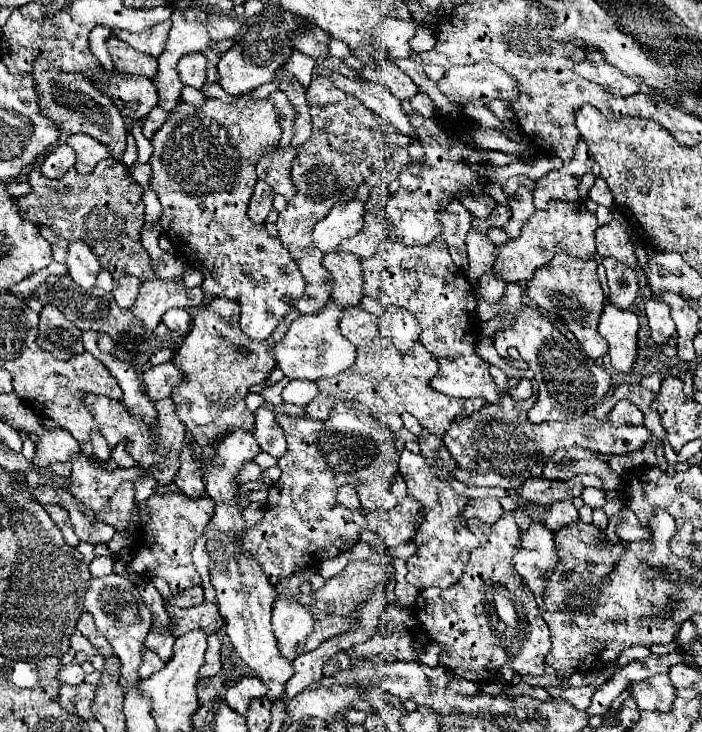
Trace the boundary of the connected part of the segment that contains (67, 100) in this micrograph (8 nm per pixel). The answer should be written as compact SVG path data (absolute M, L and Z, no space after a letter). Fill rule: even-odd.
M42 52L34 64L34 80L36 80L36 90L40 92L40 106L44 110L44 116L54 120L68 134L82 132L92 136L94 140L110 148L110 156L114 160L118 162L122 160L128 136L124 118L120 116L118 108L112 104L108 96L104 96L92 82L88 84L84 74L64 74L52 68L48 62L48 54Z

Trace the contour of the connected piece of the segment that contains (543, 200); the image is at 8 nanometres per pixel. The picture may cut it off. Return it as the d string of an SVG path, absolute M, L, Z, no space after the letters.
M584 140L578 142L576 154L562 168L552 170L542 180L538 180L534 190L534 206L536 210L544 210L552 198L564 202L576 202L580 198L578 184L580 178L588 172L594 172L594 160L588 152L588 144Z

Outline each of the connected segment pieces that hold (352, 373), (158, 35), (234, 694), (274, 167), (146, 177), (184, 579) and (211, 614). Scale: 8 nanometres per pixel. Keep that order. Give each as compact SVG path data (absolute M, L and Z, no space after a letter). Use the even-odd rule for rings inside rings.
M360 306L346 308L338 326L340 326L342 336L356 346L356 360L354 360L352 368L340 372L338 376L316 380L318 396L304 408L304 412L310 418L326 420L328 414L332 414L332 406L338 402L344 402L344 400L362 402L364 406L368 406L368 410L372 412L376 422L390 428L395 437L396 450L398 450L398 454L401 454L405 443L416 440L416 435L404 426L404 420L402 420L404 412L412 414L432 434L444 436L448 430L448 424L452 422L454 416L472 414L474 410L480 410L486 404L480 398L462 400L462 398L450 398L446 394L436 392L430 386L430 380L438 372L438 362L434 360L434 356L428 356L428 350L422 344L416 344L414 354L402 356L386 338L380 336L376 322L378 322L378 318L374 314L362 310Z
M162 22L152 26L150 30L132 34L132 32L124 32L124 30L112 30L120 40L128 42L132 48L150 54L150 56L158 56L164 50L164 44L168 40L168 32L170 32L170 22Z
M244 676L232 688L226 690L226 702L238 714L246 714L250 700L266 696L266 692L268 692L268 686L264 686L264 682L260 678L256 678L256 676Z
M288 146L284 152L276 148L274 152L266 152L256 166L258 178L270 184L272 190L276 194L282 194L286 200L292 200L296 194L296 186L292 184L292 176L290 176L294 158L296 158L296 150L292 146Z
M135 162L132 168L130 168L130 174L134 176L134 180L136 180L140 186L148 186L148 188L150 188L152 168L150 168L149 163Z
M152 494L148 500L148 528L140 536L140 546L134 550L132 570L144 578L164 578L170 584L172 594L180 594L186 588L198 586L200 574L192 562L194 538L204 532L214 516L214 504L210 498L190 500L184 494Z
M202 602L186 610L180 610L172 604L166 604L166 608L174 616L174 630L171 633L176 638L196 628L202 628L206 634L216 634L224 624L224 620L220 620L220 610L214 602Z

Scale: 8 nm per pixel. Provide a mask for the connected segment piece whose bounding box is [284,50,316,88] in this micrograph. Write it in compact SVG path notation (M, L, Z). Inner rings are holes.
M292 52L292 56L290 56L290 60L286 62L286 70L288 72L292 72L300 82L302 82L302 86L304 88L308 88L308 84L312 82L312 72L314 72L314 66L316 66L316 62L310 58L310 56L306 56L306 54L302 54L302 52Z

